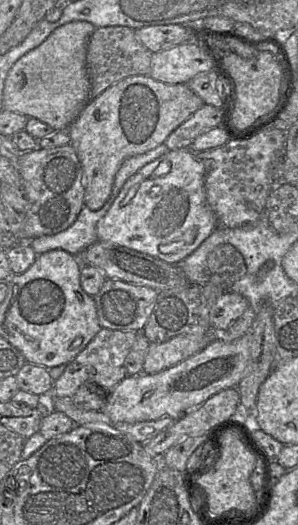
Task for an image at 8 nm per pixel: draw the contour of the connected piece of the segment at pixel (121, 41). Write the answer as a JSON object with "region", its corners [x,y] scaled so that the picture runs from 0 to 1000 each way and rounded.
{"region":[[[416,50],[322,53],[295,78],[289,101],[305,189],[319,189],[359,168],[416,149],[500,143],[510,107],[513,101],[463,78],[453,57]]]}

